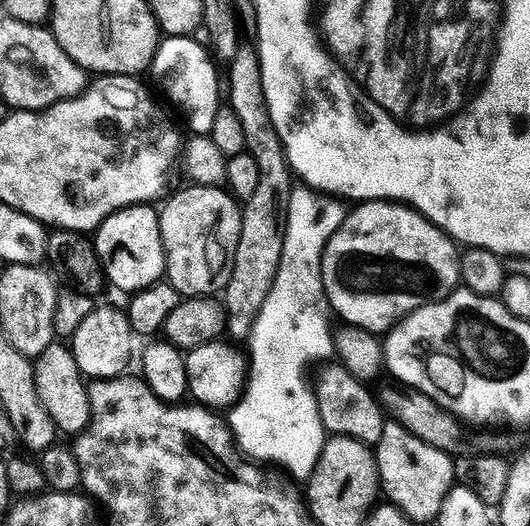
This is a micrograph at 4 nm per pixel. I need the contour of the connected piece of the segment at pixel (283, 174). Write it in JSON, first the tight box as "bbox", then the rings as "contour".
{"bbox":[222,50,294,342],"contour":[[[240,50],[234,59],[229,61],[227,68],[229,70],[228,82],[226,78],[226,100],[228,106],[241,119],[246,151],[258,165],[258,187],[254,190],[254,194],[250,194],[248,200],[243,201],[238,246],[234,250],[234,266],[230,270],[230,278],[222,293],[227,335],[244,342],[252,332],[254,320],[258,318],[258,310],[262,310],[262,302],[266,302],[266,294],[270,294],[274,274],[278,274],[278,262],[282,258],[282,242],[286,234],[290,194],[294,187],[294,173],[288,166],[281,139],[278,138],[274,124],[270,121],[265,92],[261,86],[260,61],[255,53]]]}

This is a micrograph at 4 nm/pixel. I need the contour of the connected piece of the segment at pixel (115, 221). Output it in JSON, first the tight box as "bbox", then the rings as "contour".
{"bbox":[94,203,165,294],"contour":[[[151,203],[131,204],[106,218],[94,229],[94,247],[105,281],[123,294],[157,283],[165,275],[160,213]]]}

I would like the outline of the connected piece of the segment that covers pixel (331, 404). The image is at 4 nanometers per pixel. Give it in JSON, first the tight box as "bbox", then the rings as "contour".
{"bbox":[314,362,386,445],"contour":[[[332,362],[320,370],[320,377],[317,380],[315,377],[314,380],[314,391],[325,433],[333,436],[349,436],[363,444],[376,445],[382,438],[386,413],[374,392],[372,396],[371,390],[368,389],[371,387],[365,381],[354,378],[354,374],[346,371],[343,363]]]}

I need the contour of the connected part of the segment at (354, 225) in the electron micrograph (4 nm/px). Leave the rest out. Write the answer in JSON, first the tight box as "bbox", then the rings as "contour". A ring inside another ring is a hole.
{"bbox":[322,200,461,334],"contour":[[[365,200],[357,203],[356,208],[347,213],[342,222],[342,226],[338,226],[338,230],[334,230],[334,234],[330,234],[330,238],[326,242],[326,250],[322,254],[322,282],[324,283],[324,293],[328,299],[329,309],[333,313],[336,312],[341,316],[345,325],[361,328],[367,332],[375,332],[377,334],[387,333],[388,329],[404,316],[410,315],[414,310],[418,310],[427,304],[438,302],[442,298],[446,298],[451,292],[455,292],[461,287],[460,283],[460,252],[458,245],[451,236],[440,229],[437,224],[432,224],[424,215],[417,212],[416,209],[408,207],[406,204],[401,204],[395,200]]]}

